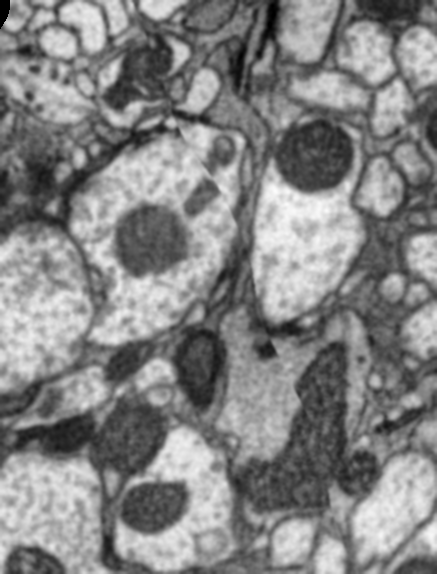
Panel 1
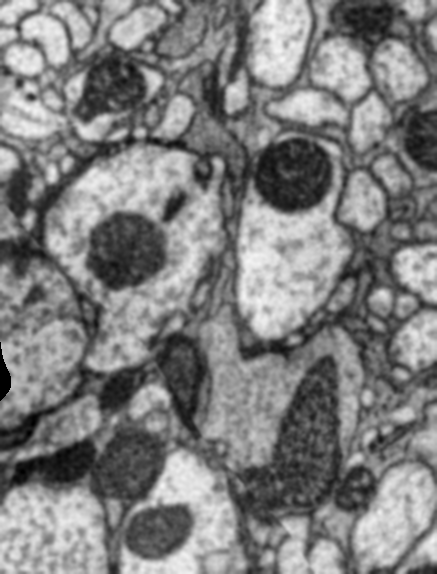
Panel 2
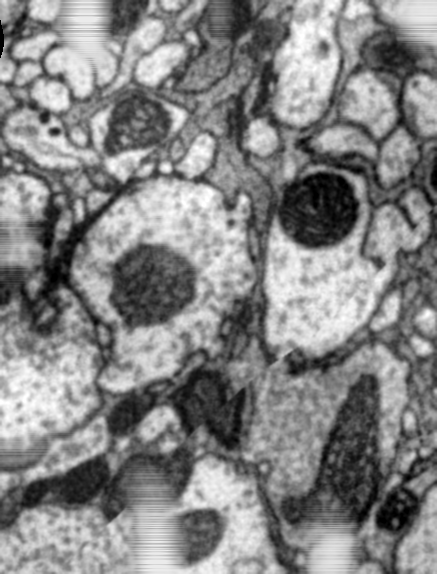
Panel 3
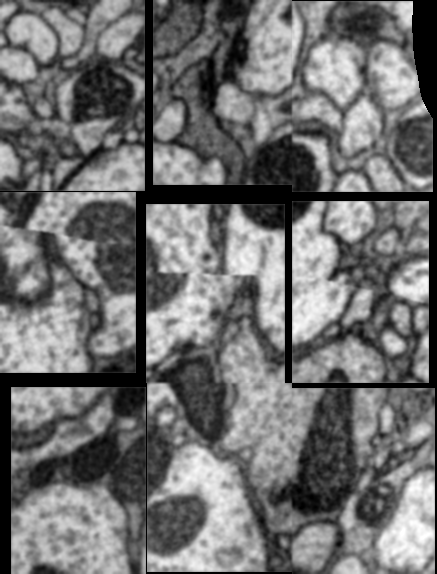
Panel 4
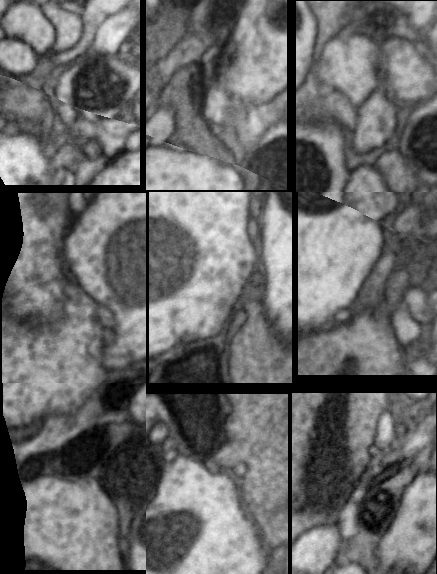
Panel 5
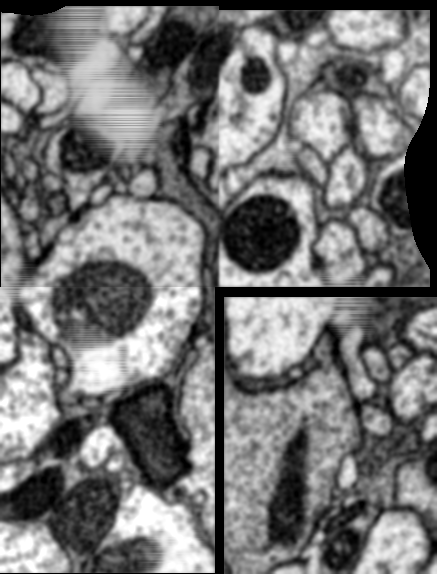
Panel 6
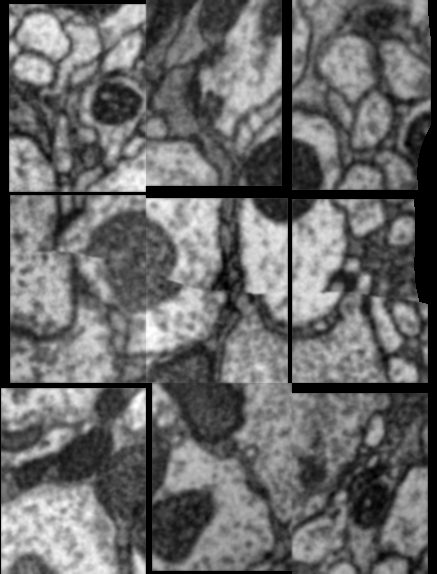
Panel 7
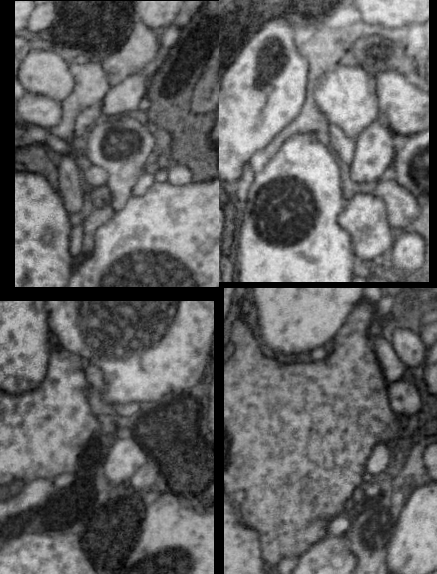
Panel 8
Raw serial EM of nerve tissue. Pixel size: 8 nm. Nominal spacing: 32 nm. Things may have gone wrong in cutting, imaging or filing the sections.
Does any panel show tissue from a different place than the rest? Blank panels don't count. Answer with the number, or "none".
none

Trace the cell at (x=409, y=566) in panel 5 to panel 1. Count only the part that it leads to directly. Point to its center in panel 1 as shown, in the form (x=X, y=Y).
(x=408, y=489)

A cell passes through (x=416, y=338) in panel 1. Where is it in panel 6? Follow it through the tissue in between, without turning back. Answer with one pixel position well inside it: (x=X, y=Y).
(x=423, y=383)

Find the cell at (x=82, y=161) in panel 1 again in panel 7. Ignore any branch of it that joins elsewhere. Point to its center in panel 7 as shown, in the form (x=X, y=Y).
(x=67, y=202)

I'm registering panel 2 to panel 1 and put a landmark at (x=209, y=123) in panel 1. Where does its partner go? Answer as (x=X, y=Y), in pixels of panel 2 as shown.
(x=187, y=148)

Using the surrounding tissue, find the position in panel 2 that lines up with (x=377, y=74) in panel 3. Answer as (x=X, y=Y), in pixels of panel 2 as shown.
(x=352, y=38)

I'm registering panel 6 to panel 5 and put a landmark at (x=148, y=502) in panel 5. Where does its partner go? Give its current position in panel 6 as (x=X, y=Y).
(x=105, y=532)

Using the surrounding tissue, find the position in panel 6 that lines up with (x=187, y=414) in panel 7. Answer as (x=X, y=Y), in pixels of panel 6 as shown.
(x=136, y=460)

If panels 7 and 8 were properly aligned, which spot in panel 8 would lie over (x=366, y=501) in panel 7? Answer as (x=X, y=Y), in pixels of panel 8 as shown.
(x=370, y=527)

